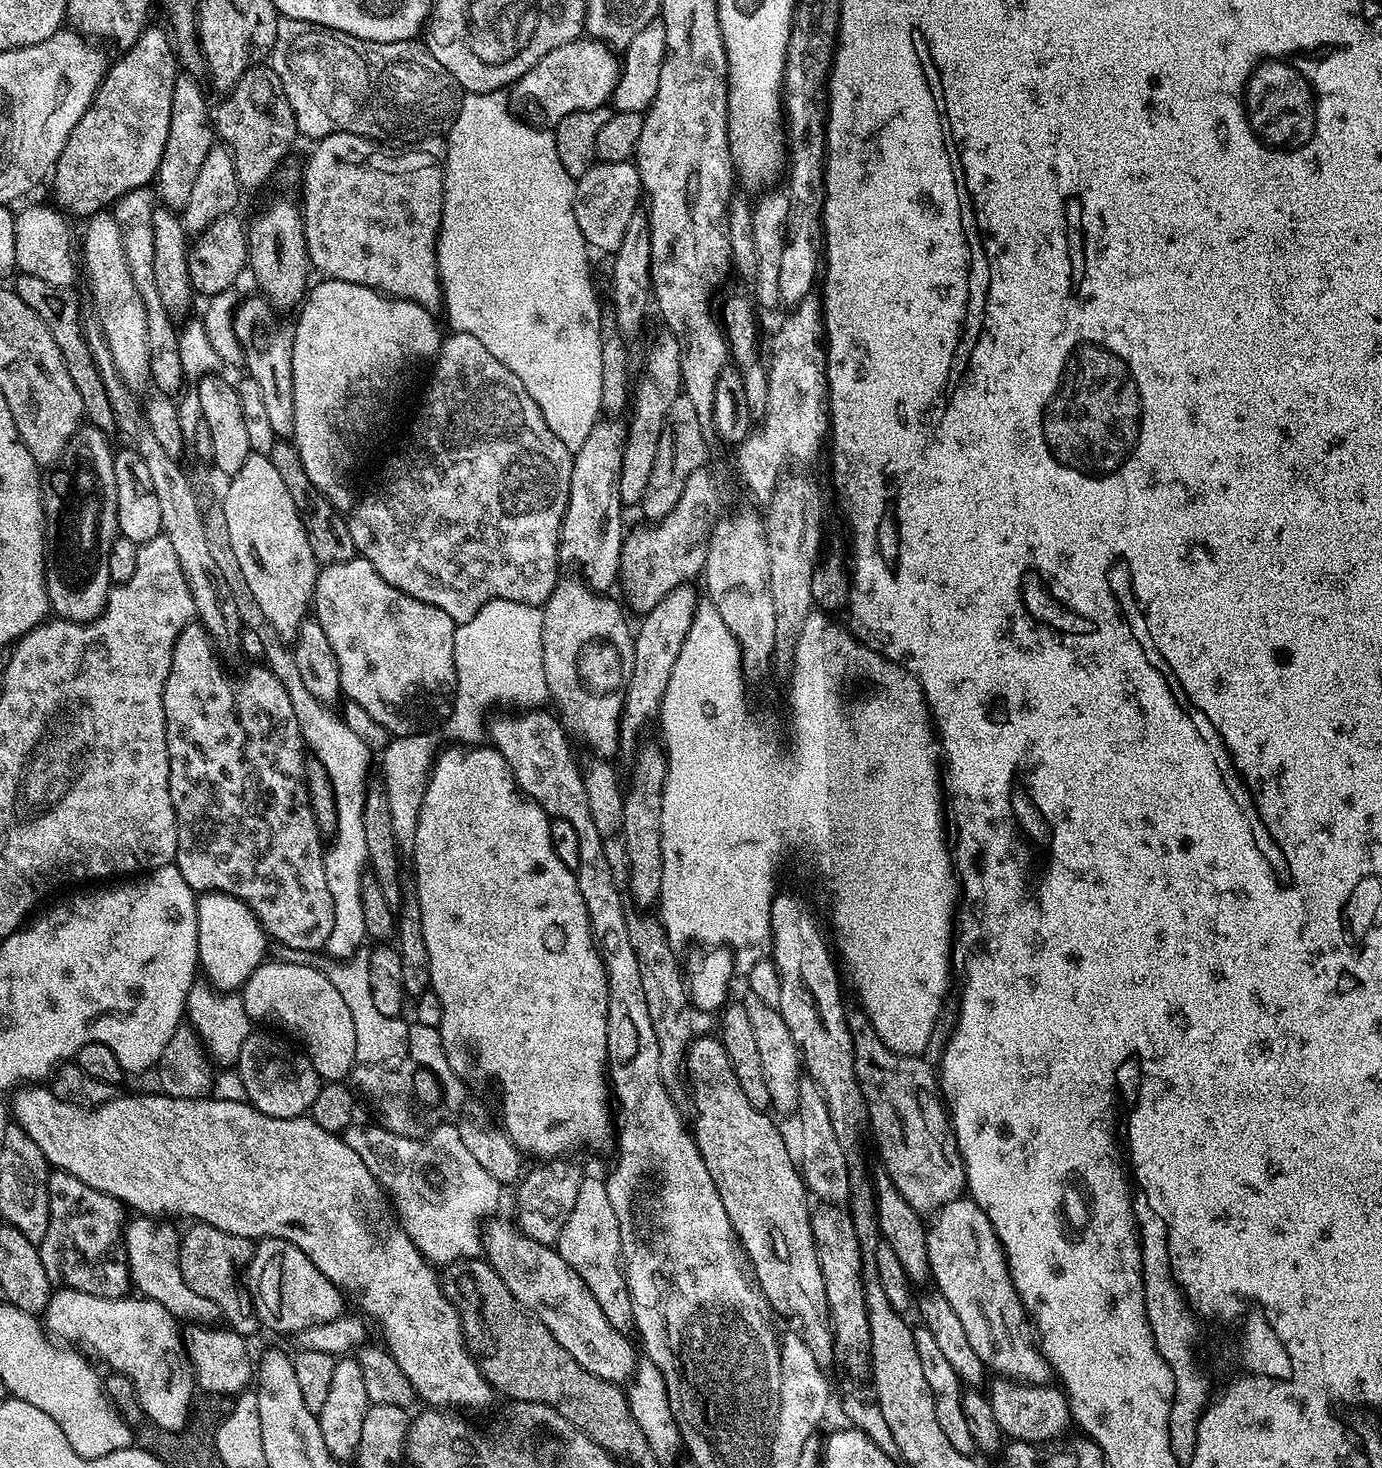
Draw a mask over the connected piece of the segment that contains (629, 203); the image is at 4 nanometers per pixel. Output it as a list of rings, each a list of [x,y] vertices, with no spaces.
[[[626,160],[609,164],[596,162],[576,180],[574,218],[578,218],[578,230],[582,230],[589,249],[616,253],[618,246],[622,246],[622,238],[626,238],[626,226],[630,226],[630,218],[634,218],[641,204],[640,175],[635,163]]]

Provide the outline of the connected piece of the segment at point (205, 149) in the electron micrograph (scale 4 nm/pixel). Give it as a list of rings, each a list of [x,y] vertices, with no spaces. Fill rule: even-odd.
[[[188,74],[177,75],[174,82],[174,98],[170,102],[170,126],[168,127],[168,137],[166,138],[166,146],[162,154],[162,162],[160,169],[156,171],[154,177],[154,188],[158,193],[158,200],[165,208],[173,210],[182,210],[189,200],[190,194],[194,187],[194,181],[198,179],[198,169],[202,167],[202,162],[206,158],[206,154],[210,154],[214,143],[214,120],[210,115],[210,104],[204,101],[204,94],[199,86],[195,84],[193,77]]]

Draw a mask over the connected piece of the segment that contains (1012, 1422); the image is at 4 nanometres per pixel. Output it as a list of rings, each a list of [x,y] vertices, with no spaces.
[[[996,1382],[990,1391],[994,1418],[1009,1441],[1021,1444],[1044,1446],[1047,1440],[1056,1440],[1072,1420],[1072,1410],[1068,1407],[1068,1397],[1059,1387],[1027,1386],[1019,1382]]]

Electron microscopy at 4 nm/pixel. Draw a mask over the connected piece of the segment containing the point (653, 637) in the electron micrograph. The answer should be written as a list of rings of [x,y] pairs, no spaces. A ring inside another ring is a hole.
[[[691,583],[678,585],[654,610],[643,613],[640,629],[634,632],[634,670],[630,674],[630,686],[626,694],[624,712],[620,716],[620,738],[628,742],[639,734],[648,723],[657,719],[660,704],[666,694],[666,686],[670,686],[670,674],[674,674],[674,662],[678,662],[678,654],[682,654],[682,642],[686,642],[686,634],[690,634],[690,626],[694,622],[698,597]]]

